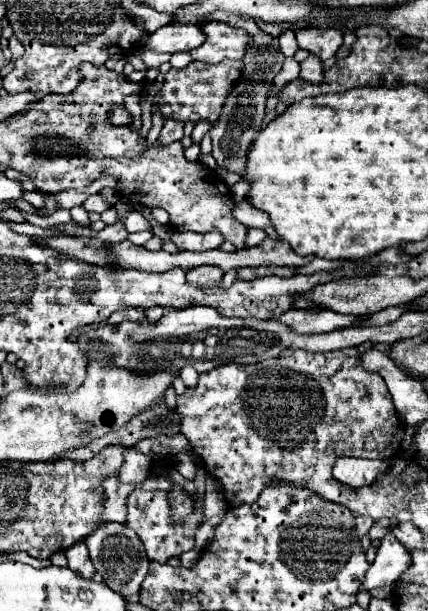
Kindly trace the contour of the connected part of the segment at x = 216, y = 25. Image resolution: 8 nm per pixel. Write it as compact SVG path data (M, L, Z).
M208 22L202 26L204 30L204 44L190 50L190 56L192 60L200 60L200 62L208 62L208 64L218 64L222 62L224 58L232 58L232 60L240 60L244 56L244 46L248 44L248 32L242 30L242 28L232 28L224 22Z

